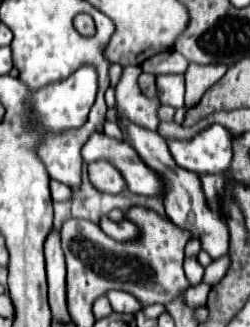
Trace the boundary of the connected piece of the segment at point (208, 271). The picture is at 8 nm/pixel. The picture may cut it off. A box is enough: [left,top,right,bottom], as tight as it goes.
[203,255,230,286]

